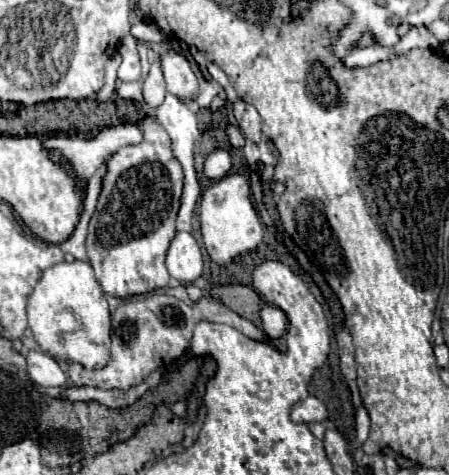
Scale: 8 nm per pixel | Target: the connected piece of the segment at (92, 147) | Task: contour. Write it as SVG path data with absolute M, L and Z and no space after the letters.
M121 124L101 130L95 138L83 140L83 138L71 138L61 136L55 138L53 144L61 150L61 154L71 162L71 168L75 176L79 178L81 186L87 186L87 180L93 176L93 172L101 166L101 162L117 152L123 146L131 146L141 142L143 134L135 124Z

